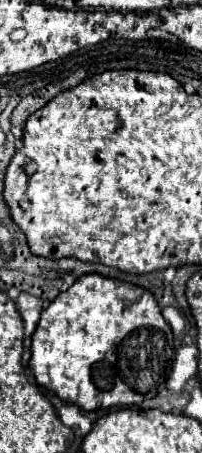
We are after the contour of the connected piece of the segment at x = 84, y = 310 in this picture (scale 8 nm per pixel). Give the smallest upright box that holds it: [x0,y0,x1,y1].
[29,273,173,411]

